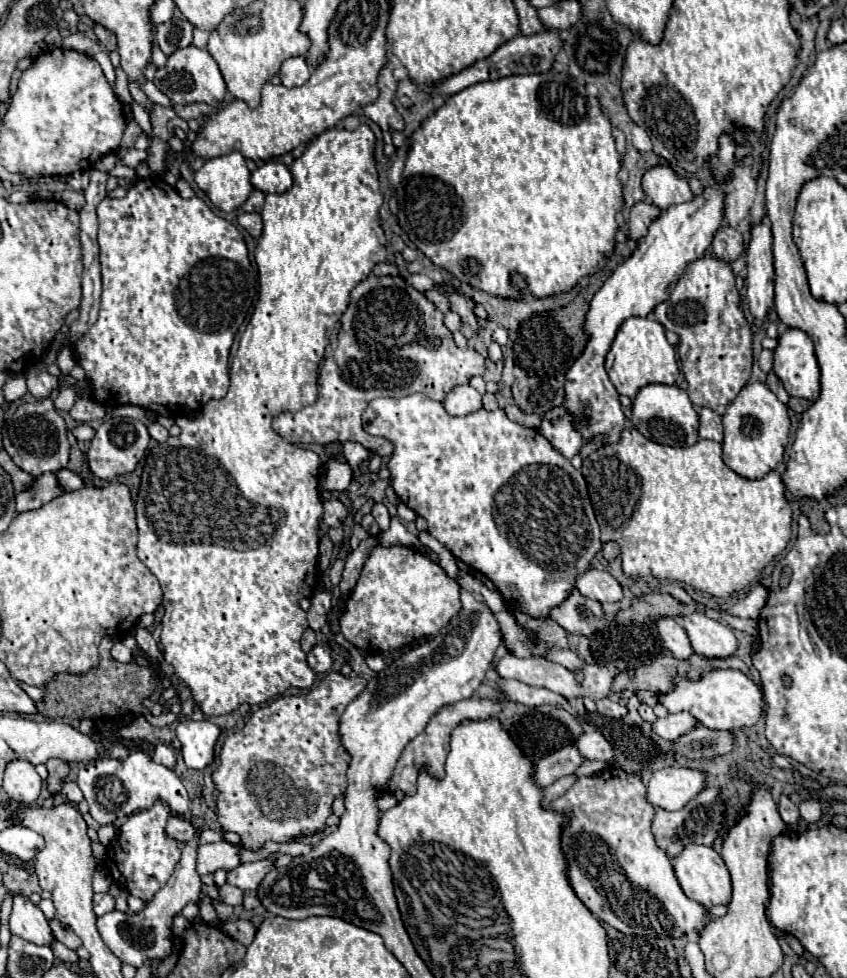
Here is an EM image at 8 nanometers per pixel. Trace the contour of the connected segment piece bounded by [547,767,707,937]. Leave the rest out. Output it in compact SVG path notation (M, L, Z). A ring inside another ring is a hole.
M609 767L595 777L579 777L573 787L565 795L551 801L547 809L567 815L561 835L561 851L567 861L567 879L575 895L597 919L609 923L621 933L649 937L683 937L689 931L703 929L707 909L683 893L667 855L655 845L651 835L651 819L655 809L645 801L645 785L641 775L629 775L619 767Z

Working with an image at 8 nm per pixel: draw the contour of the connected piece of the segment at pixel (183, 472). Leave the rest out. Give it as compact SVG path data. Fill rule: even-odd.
M359 125L355 131L345 129L327 129L323 131L315 141L309 143L305 153L295 159L291 165L293 173L293 187L281 195L267 195L265 205L261 211L263 217L263 233L255 247L255 263L259 269L259 301L255 305L253 317L243 331L239 339L237 355L231 363L231 385L223 399L209 401L201 417L193 421L177 419L177 425L181 427L179 437L169 437L165 443L157 443L149 449L143 475L141 475L141 487L137 495L137 527L139 527L139 545L137 553L139 559L149 567L149 571L159 579L163 589L163 631L161 631L161 645L165 659L175 667L175 675L185 681L185 685L191 689L193 697L197 699L201 711L205 715L225 715L235 711L241 703L257 705L265 703L271 697L277 697L285 693L291 687L309 689L313 687L317 673L309 669L305 661L305 653L299 647L299 639L309 627L305 611L299 607L299 601L303 597L311 597L317 583L317 559L319 559L319 523L323 517L323 505L319 497L319 475L321 475L321 461L319 455L301 449L289 441L285 441L277 431L273 431L273 419L281 413L297 413L303 405L313 405L317 401L317 373L319 365L325 353L325 347L329 343L327 339L327 327L335 325L339 317L345 313L349 305L349 293L355 289L359 281L363 281L371 269L385 261L387 257L387 239L381 229L381 225L375 221L375 215L379 207L383 205L383 195L379 189L379 179L375 171L373 161L373 145L375 135L367 125Z

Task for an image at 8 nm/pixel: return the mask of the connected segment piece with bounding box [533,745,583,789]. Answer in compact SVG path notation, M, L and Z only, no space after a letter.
M563 747L543 759L539 759L535 765L533 765L533 781L545 789L549 787L551 783L555 783L557 779L565 777L565 775L571 775L579 765L583 763L577 747Z

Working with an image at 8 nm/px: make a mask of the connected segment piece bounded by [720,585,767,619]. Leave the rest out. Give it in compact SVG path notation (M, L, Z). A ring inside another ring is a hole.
M757 585L753 591L747 593L745 599L737 601L727 611L720 610L720 612L735 615L735 617L741 617L741 619L747 619L747 617L757 619L761 609L765 607L765 603L767 603L767 589L763 585Z

